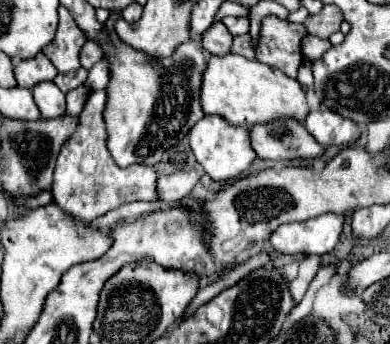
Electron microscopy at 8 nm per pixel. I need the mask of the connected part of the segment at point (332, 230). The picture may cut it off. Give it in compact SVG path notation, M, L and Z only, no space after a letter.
M321 214L305 222L283 224L269 238L271 246L281 254L317 254L323 256L335 248L343 230L343 216Z

